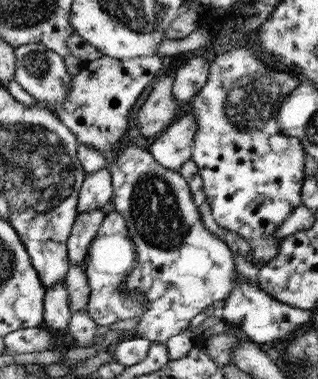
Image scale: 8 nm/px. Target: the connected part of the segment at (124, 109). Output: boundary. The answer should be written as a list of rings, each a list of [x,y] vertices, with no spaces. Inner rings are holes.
[[[102,55],[97,60],[84,62],[82,69],[73,77],[70,95],[53,112],[76,134],[81,145],[89,145],[105,157],[113,156],[129,128],[131,108],[137,104],[145,88],[155,80],[162,67],[161,62],[159,55],[123,60]]]

